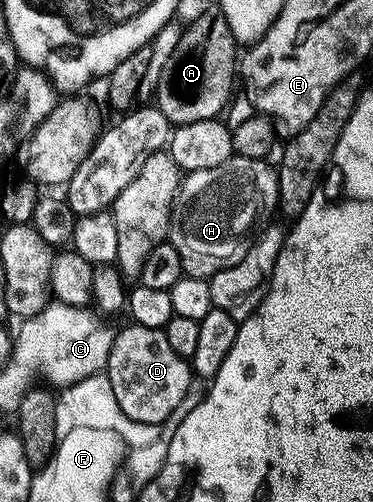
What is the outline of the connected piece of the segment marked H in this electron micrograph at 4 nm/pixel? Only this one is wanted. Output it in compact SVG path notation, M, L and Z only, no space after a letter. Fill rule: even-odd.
M233 156L218 164L218 168L194 170L183 175L168 217L166 241L178 248L178 256L182 256L182 268L187 277L210 280L218 272L238 264L238 260L242 260L242 256L246 256L246 252L254 245L258 232L273 221L272 210L274 214L278 206L278 174L268 164L262 158Z

